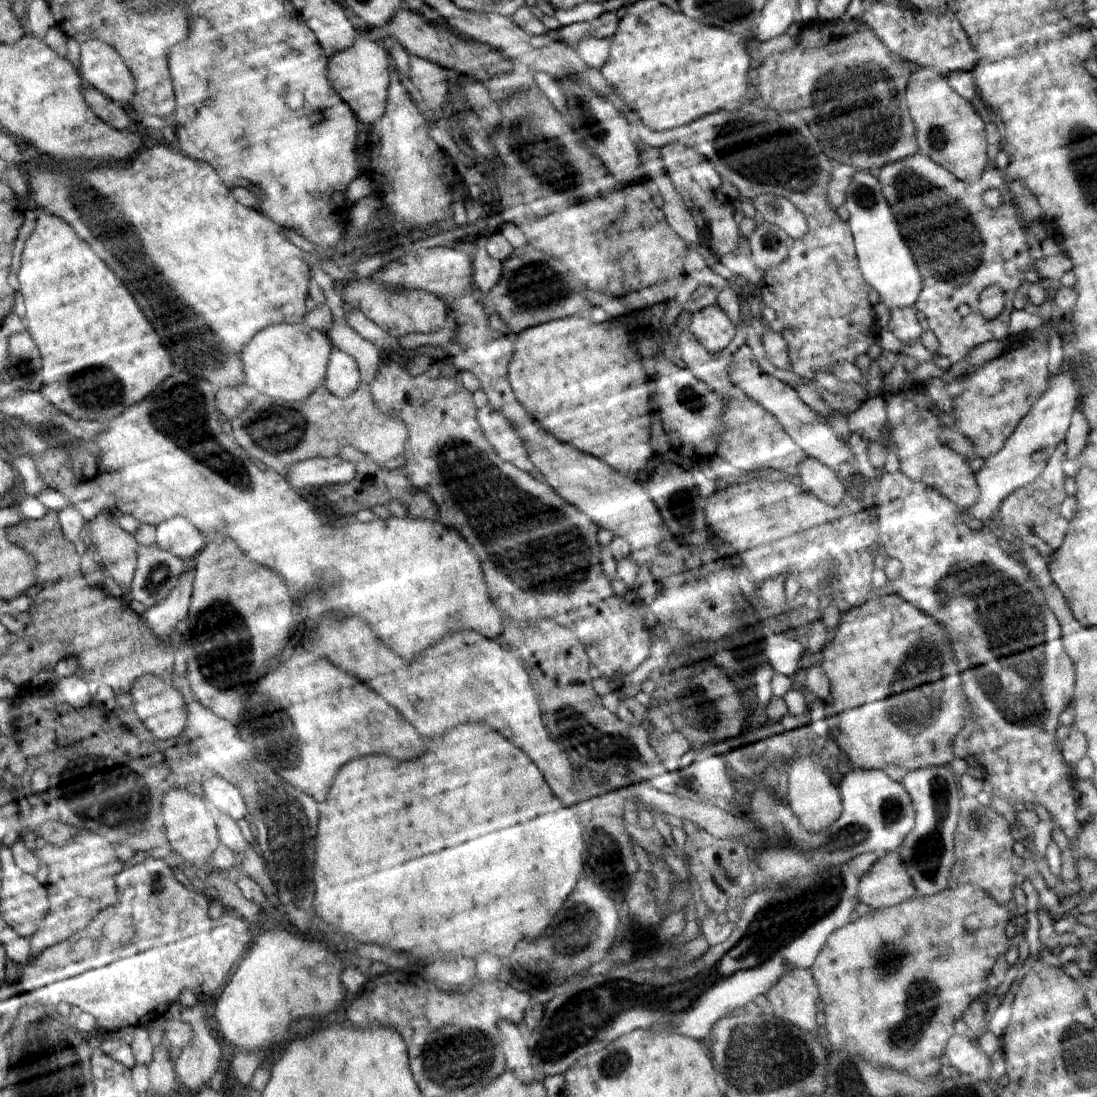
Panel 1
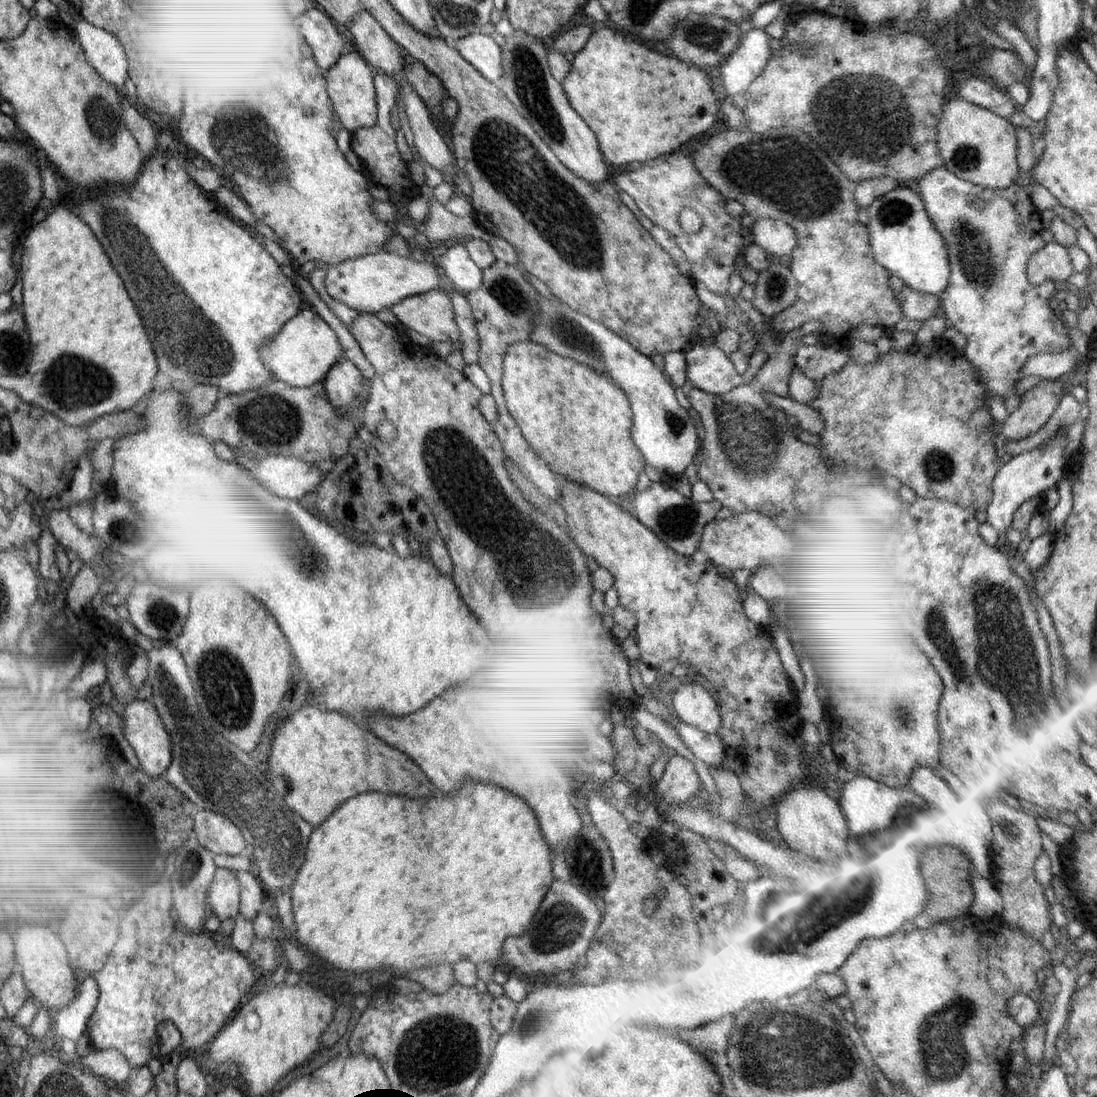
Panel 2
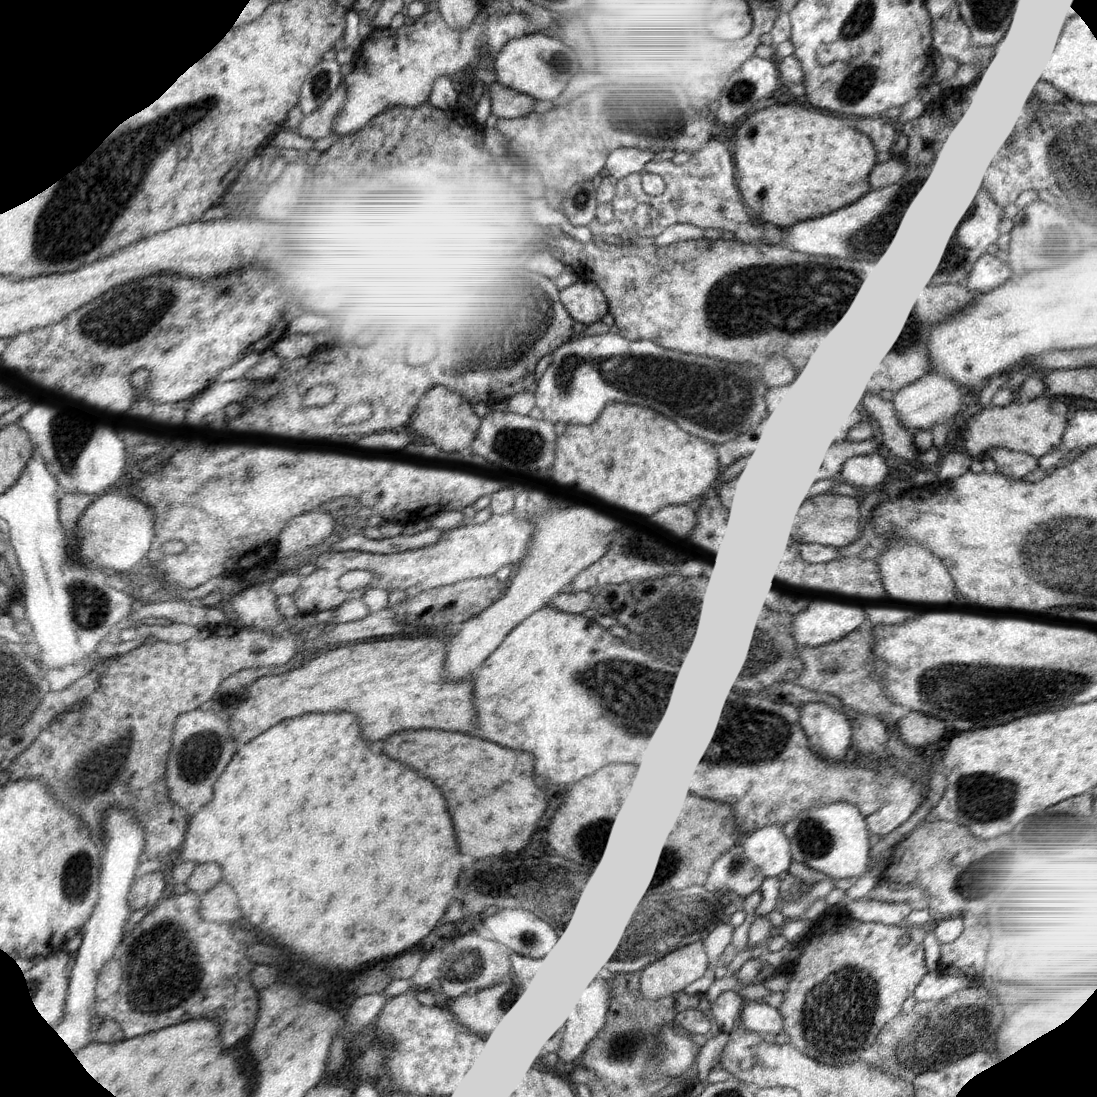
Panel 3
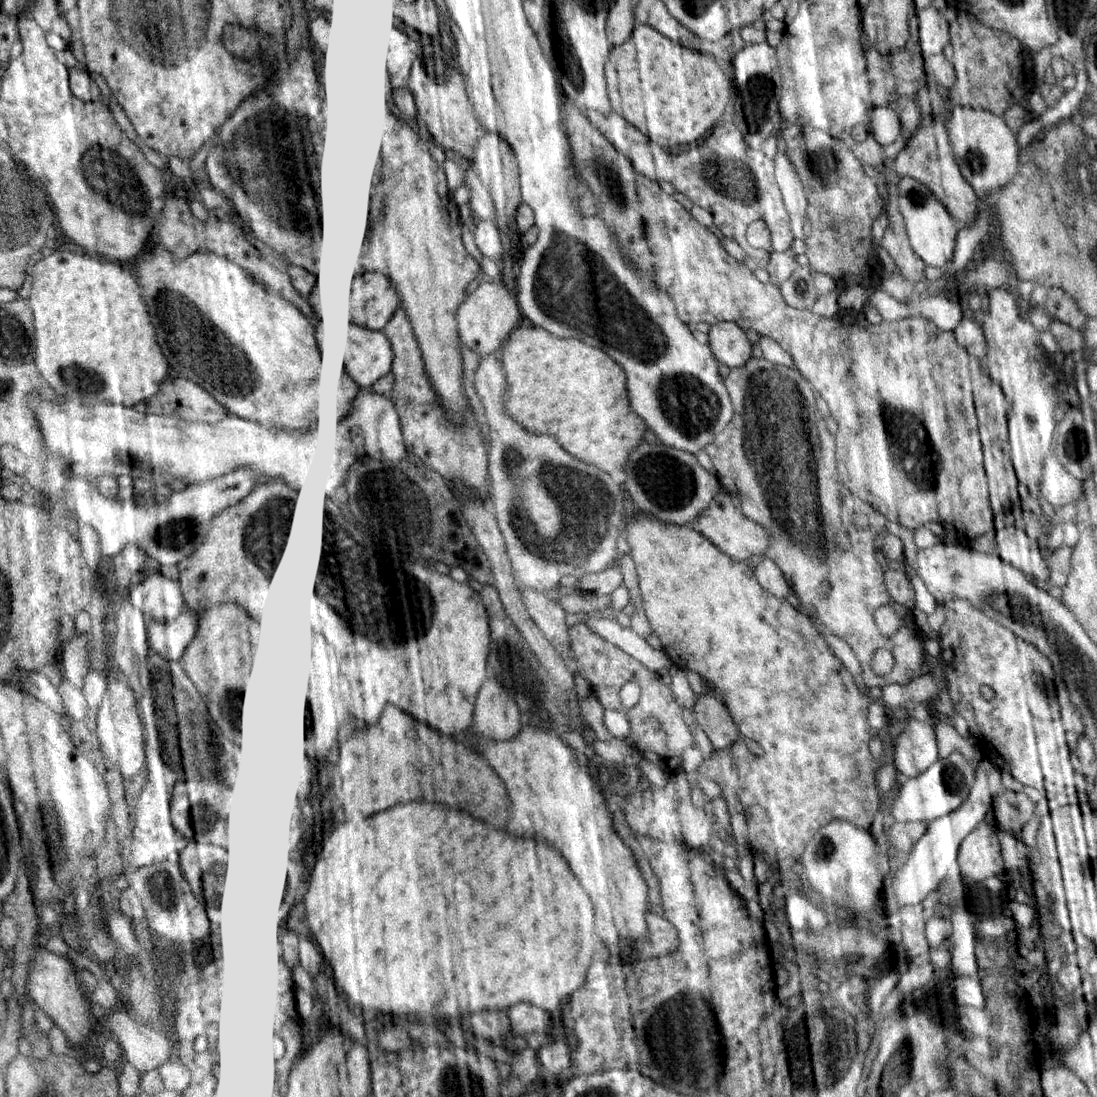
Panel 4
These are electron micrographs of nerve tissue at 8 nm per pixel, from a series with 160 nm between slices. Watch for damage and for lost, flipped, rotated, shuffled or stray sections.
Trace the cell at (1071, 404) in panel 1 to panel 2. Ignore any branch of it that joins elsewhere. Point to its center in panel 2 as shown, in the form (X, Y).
(1028, 475)

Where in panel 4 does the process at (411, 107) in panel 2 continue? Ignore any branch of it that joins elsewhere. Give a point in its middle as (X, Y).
(497, 165)

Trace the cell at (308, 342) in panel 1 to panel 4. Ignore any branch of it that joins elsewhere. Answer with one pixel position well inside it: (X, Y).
(368, 356)

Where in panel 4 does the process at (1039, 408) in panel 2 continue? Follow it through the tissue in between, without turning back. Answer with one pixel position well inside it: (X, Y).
(1058, 487)

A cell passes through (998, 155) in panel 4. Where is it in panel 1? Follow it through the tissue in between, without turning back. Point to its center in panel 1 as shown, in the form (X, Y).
(949, 131)

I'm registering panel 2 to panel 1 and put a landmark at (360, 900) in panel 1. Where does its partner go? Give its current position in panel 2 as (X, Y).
(345, 909)

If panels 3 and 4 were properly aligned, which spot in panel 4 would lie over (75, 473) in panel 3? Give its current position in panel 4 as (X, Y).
(909, 821)

